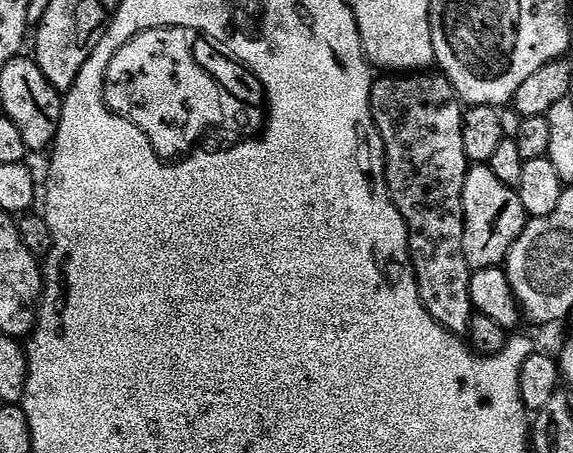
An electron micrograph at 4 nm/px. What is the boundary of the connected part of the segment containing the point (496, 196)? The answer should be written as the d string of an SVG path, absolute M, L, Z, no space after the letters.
M477 163L465 176L463 187L463 211L465 212L465 234L463 255L470 269L492 269L508 258L511 247L527 224L527 214L516 189L502 183L488 164Z

